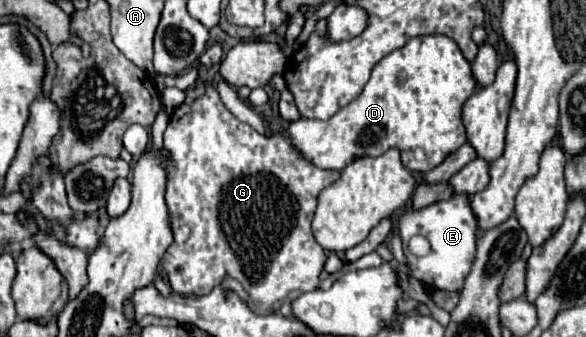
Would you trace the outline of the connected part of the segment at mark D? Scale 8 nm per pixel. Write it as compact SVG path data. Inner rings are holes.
M418 36L384 56L360 96L330 120L290 122L290 142L308 162L324 170L342 170L356 158L382 156L386 150L398 148L408 170L428 172L466 142L460 112L474 90L470 64L452 38ZM398 74L406 74L406 78L398 82Z

